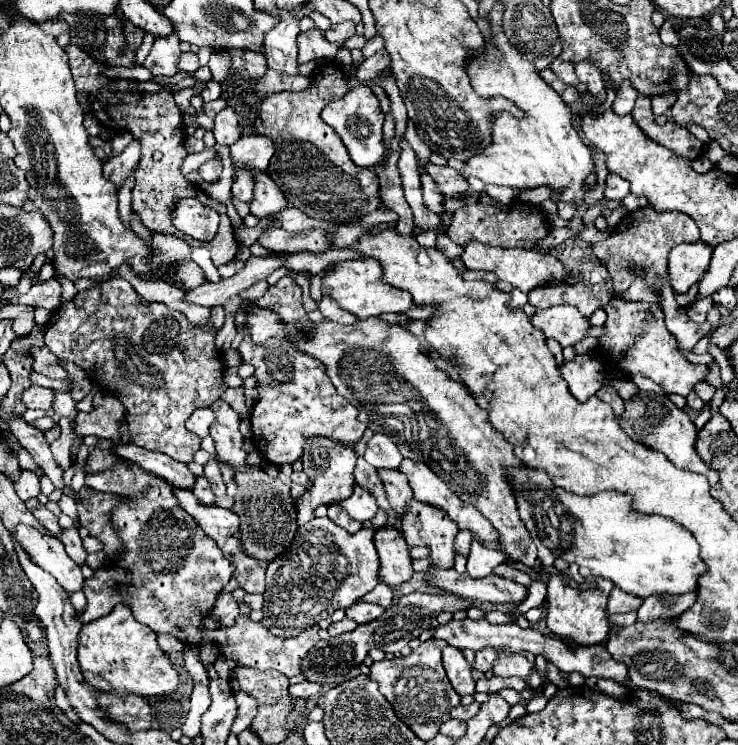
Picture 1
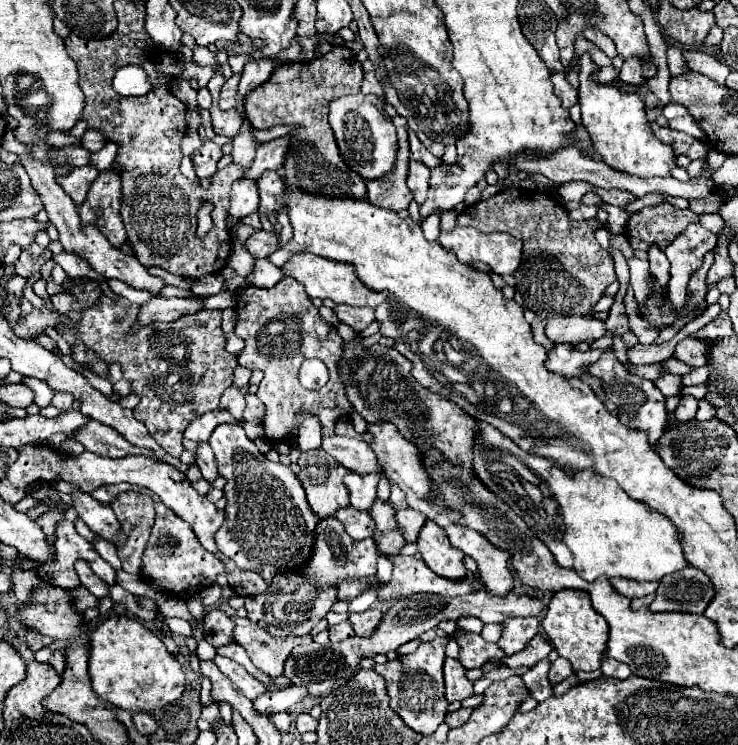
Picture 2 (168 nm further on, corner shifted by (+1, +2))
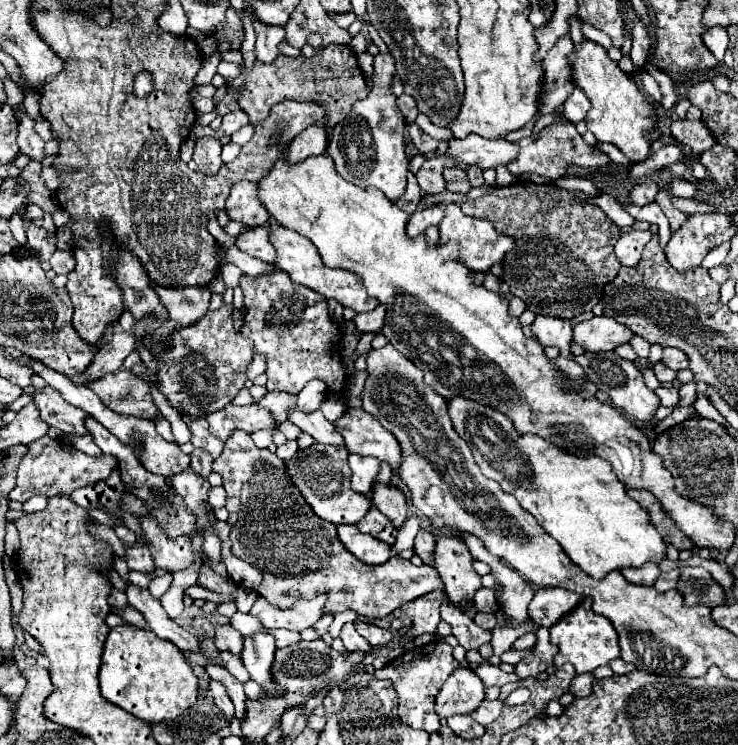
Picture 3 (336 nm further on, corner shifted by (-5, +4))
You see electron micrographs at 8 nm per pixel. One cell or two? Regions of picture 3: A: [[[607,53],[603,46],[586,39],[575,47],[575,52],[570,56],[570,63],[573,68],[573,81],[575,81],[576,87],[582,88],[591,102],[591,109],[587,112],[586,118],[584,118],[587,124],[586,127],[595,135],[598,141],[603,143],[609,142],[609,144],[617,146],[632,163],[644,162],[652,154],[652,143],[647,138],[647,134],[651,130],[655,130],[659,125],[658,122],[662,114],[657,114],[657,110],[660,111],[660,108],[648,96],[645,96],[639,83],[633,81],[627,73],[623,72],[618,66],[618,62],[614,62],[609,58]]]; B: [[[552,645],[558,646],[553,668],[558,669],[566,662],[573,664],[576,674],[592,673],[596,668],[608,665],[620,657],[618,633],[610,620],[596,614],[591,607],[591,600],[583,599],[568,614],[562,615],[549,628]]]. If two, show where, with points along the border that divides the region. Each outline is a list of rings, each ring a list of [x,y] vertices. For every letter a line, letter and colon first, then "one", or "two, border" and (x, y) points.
A: one
B: one

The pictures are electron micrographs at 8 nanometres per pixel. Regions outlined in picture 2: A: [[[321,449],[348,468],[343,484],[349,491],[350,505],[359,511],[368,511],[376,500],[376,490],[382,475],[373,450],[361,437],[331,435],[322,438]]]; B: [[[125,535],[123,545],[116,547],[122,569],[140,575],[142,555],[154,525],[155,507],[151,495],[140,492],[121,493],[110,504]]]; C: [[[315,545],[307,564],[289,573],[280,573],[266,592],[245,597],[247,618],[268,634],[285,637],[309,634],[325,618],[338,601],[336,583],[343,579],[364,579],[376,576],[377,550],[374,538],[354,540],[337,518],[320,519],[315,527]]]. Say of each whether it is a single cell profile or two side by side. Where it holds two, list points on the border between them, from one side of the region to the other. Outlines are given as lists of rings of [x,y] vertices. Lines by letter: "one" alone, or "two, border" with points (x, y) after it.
A: two, border (348, 469), (352, 468), (360, 474), (375, 472), (380, 476)
B: one
C: one

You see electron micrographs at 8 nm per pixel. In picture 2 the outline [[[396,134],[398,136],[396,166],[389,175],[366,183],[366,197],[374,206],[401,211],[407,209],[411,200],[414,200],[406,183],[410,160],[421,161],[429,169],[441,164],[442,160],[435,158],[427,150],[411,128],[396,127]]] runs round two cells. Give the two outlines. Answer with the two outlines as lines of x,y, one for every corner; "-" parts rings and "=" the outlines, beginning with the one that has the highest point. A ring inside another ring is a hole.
396,127
398,151
393,172
379,180
370,180
366,183
367,200
374,206
401,211
407,209
411,200
414,200
406,183
410,163
410,144
407,129
408,127
=
408,128
407,133
410,144
410,160
421,161
424,165
427,165
429,169
442,163
442,160
435,158
435,156
427,150
427,147
421,143
420,138
417,138
417,133
414,132
414,130

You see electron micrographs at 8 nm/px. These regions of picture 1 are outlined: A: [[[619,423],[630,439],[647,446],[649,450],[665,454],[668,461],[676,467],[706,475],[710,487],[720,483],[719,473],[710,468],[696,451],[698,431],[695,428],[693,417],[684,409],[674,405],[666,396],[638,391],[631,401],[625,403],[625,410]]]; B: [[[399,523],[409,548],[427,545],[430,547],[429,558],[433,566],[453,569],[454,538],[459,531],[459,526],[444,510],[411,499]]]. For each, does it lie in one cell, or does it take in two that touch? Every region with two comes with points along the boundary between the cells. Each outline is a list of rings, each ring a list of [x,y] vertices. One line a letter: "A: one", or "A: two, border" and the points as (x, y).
A: one
B: one

